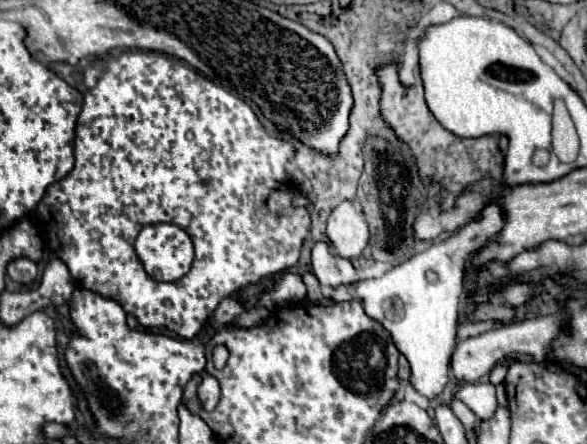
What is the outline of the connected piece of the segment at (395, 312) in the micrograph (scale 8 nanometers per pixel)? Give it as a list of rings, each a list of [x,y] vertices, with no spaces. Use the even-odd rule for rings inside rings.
[[[486,201],[476,219],[464,225],[450,239],[436,241],[430,249],[416,253],[412,259],[400,263],[378,279],[356,281],[328,291],[334,301],[360,301],[366,315],[390,331],[398,351],[404,353],[410,363],[412,387],[426,399],[438,397],[448,383],[450,355],[456,347],[458,305],[464,291],[464,261],[474,249],[478,249],[478,245],[484,245],[498,235],[504,229],[504,223],[504,209],[496,201]]]

